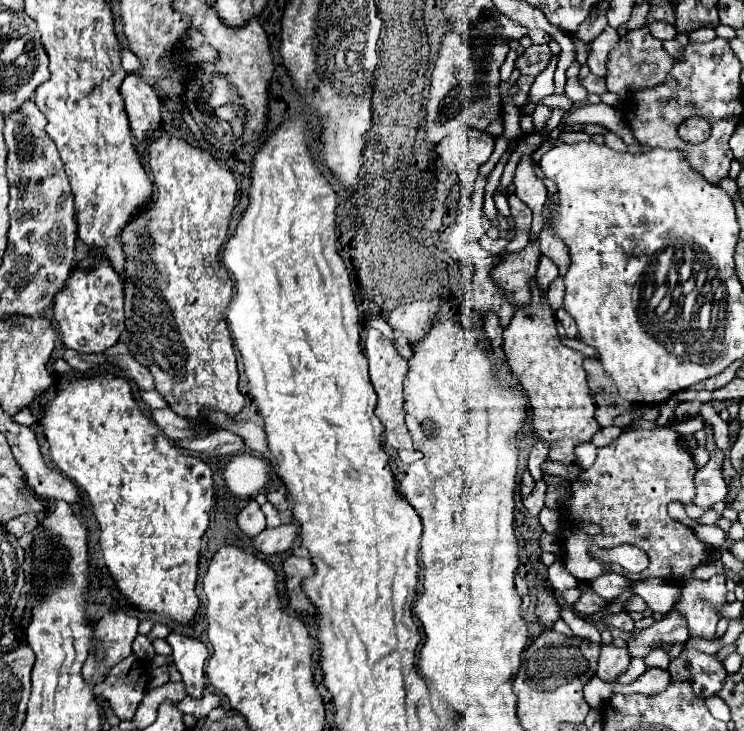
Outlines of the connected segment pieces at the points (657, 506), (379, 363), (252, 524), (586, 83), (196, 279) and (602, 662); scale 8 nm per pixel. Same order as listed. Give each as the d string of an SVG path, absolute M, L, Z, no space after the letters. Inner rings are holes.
M656 426L652 430L628 430L628 432L622 432L610 446L598 448L596 462L588 470L584 470L574 482L570 482L568 498L564 502L564 512L570 522L568 524L570 532L568 532L566 540L562 540L564 566L576 580L590 582L602 574L602 564L592 560L592 556L588 554L590 544L596 544L602 548L616 548L620 544L638 546L648 554L650 566L644 572L636 574L636 578L630 578L630 580L636 582L636 580L648 580L648 578L670 578L670 580L678 582L680 600L676 602L674 610L678 610L686 618L690 638L704 638L704 640L718 642L720 638L716 636L716 624L720 620L718 610L726 604L726 592L728 592L726 578L710 578L704 582L704 580L692 578L692 572L698 566L720 562L720 550L712 544L702 542L690 526L682 524L680 520L670 518L666 512L666 506L672 500L680 500L684 506L694 504L694 498L696 498L694 474L696 474L696 464L692 460L692 454L684 448L684 444L680 444L680 434L672 426ZM586 522L600 526L602 532L596 536L584 532L582 524L586 524Z
M368 328L368 336L366 336L366 342L364 342L364 354L366 354L368 364L370 364L372 386L374 386L376 394L378 394L376 416L380 418L380 422L384 426L384 444L386 444L386 448L394 448L394 450L412 448L412 438L410 438L410 432L408 432L408 428L404 424L404 408L402 408L402 404L404 404L402 382L404 382L404 376L408 372L408 362L398 354L392 340L384 338L374 328Z
M250 500L244 510L238 514L238 526L242 528L242 532L256 536L266 528L266 516L262 514L260 506L256 500Z
M588 74L586 78L578 78L578 80L580 80L580 84L582 84L588 92L592 92L592 94L602 94L602 92L606 92L606 88L604 88L604 78L600 78L600 76Z
M168 132L148 142L148 164L154 176L156 198L148 202L120 234L124 246L126 342L130 354L152 372L156 390L166 396L170 410L178 416L200 418L202 406L236 416L244 406L244 396L238 390L236 356L224 316L234 298L234 284L220 258L222 244L228 236L230 214L236 204L236 180L208 150L192 146Z
M602 644L598 658L598 678L616 680L630 664L630 656L626 648L618 648L611 644Z

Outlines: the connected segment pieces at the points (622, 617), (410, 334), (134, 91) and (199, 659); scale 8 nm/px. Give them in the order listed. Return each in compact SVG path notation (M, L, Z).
M620 612L620 614L608 614L602 618L606 624L612 624L624 632L634 632L634 620L626 614L626 612Z
M428 298L394 308L388 316L388 324L396 330L402 330L406 342L414 344L426 334L426 328L434 318L434 314L438 312L440 302L442 302L440 298Z
M128 74L122 82L120 94L130 118L130 128L134 138L146 140L150 132L160 126L160 98L150 84L146 84L138 74Z
M172 632L166 640L172 646L174 664L182 674L186 692L194 698L200 698L202 688L206 686L206 678L204 678L204 662L208 658L206 644L198 638L178 634L178 632Z

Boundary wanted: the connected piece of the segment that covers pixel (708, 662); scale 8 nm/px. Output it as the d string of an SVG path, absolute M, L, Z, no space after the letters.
M686 648L678 658L674 658L668 666L668 672L672 680L688 680L696 696L706 698L718 694L728 676L716 656L704 654L696 648Z

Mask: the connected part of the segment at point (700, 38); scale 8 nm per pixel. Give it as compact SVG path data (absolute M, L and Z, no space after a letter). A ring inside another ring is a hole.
M698 28L698 30L694 30L692 34L688 34L688 38L690 38L690 42L708 42L708 40L712 40L716 34L714 34L714 28Z

